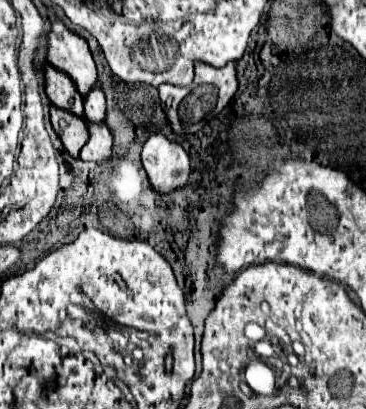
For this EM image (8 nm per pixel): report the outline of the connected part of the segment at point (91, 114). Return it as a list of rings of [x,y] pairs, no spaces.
[[[96,86],[96,90],[92,90],[86,98],[84,98],[84,108],[86,108],[86,114],[84,118],[92,124],[104,124],[106,120],[106,98],[104,98],[104,92]]]

